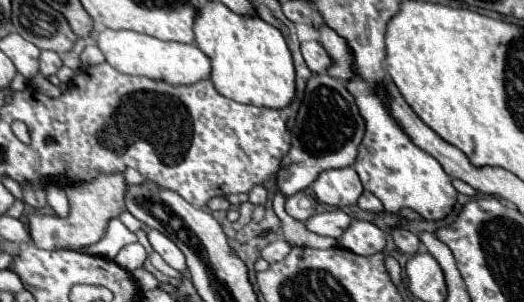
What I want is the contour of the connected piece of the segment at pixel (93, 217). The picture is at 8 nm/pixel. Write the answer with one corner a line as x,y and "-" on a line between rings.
98,175
92,183
70,183
64,187
68,201
70,201
70,215
66,219
62,217
52,217
52,215
30,215
30,237
36,247
40,249
80,249
86,245
92,245
100,241
106,235
110,219
120,217
120,213
128,211
126,209
126,181
122,175

